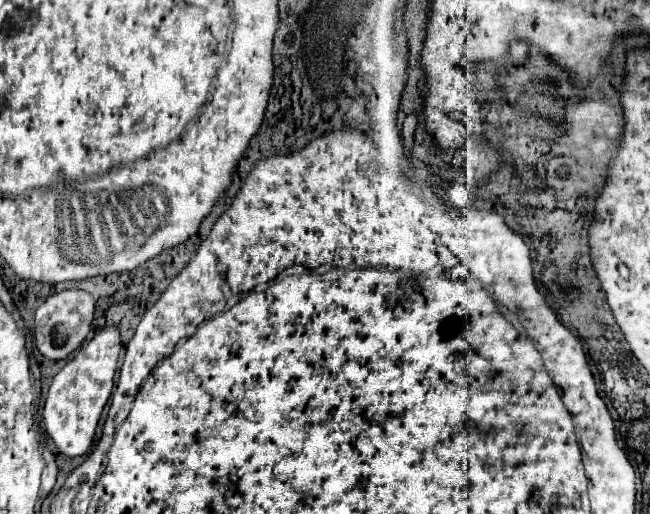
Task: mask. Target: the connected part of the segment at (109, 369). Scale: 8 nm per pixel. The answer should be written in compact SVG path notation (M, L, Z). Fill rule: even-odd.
M105 326L95 336L81 346L73 360L65 364L65 368L53 378L49 386L45 406L43 406L43 422L49 438L57 446L63 456L75 458L89 450L101 412L105 408L105 390L109 384L109 394L113 390L115 366L121 350L121 334L117 326Z

